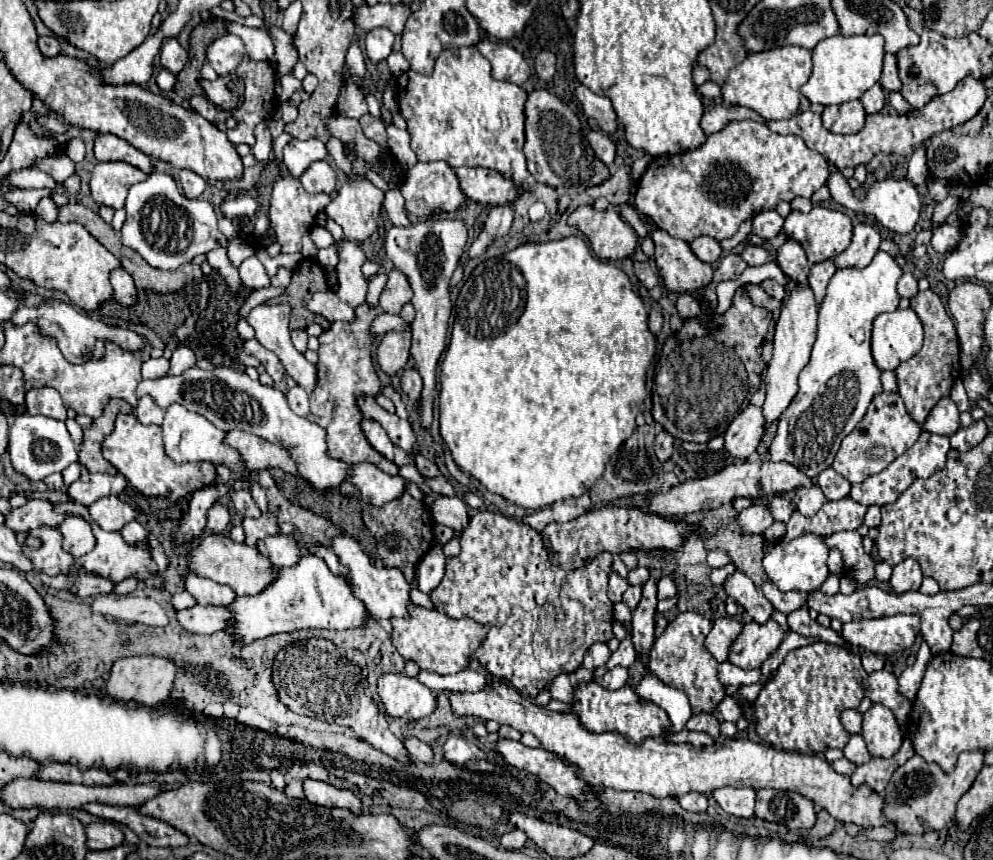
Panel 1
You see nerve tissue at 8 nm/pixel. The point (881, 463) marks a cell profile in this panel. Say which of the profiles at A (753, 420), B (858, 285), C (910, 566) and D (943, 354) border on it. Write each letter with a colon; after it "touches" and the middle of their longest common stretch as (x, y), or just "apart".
A: apart
B: touches (853, 427)
C: apart
D: touches (907, 411)

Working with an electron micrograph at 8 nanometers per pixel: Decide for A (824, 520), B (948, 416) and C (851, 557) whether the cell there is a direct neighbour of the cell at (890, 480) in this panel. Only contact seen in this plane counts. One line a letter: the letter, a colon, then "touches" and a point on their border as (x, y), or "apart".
A: touches (857, 502)
B: touches (936, 433)
C: apart

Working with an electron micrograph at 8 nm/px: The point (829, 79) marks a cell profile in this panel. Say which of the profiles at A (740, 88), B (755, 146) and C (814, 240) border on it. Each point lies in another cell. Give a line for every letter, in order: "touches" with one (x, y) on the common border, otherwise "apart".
A: touches (809, 75)
B: apart
C: apart

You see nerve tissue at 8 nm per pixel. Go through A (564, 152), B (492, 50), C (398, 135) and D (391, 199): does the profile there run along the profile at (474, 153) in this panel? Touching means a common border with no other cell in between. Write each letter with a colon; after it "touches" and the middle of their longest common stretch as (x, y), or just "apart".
A: touches (525, 137)
B: touches (491, 68)
C: touches (411, 145)
D: apart

